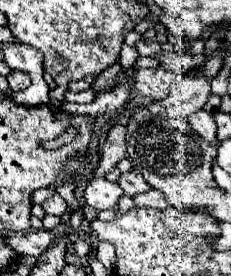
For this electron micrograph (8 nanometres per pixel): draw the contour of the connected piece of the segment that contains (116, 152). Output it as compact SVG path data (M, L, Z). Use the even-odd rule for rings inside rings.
M114 125L108 133L108 139L102 147L102 161L98 163L96 171L94 171L92 178L101 178L112 169L116 167L116 163L120 159L128 157L128 151L126 151L126 127L124 125Z

